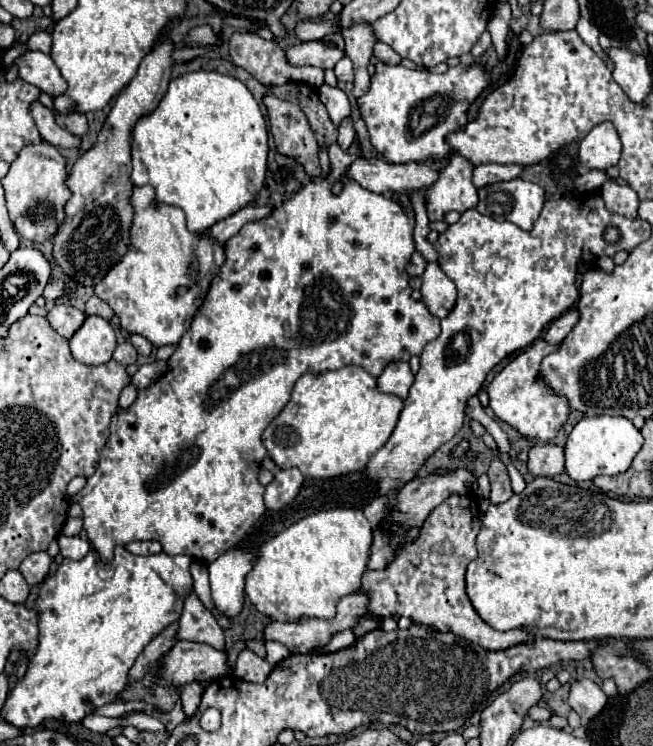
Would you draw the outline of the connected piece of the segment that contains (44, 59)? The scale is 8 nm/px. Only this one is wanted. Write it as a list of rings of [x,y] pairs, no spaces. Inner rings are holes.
[[[28,50],[24,56],[16,60],[16,64],[20,78],[46,92],[50,98],[56,98],[66,92],[66,80],[62,78],[60,70],[56,68],[48,54]]]

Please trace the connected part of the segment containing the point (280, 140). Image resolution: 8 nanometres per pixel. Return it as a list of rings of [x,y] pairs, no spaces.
[[[272,93],[264,96],[263,103],[270,116],[270,130],[276,150],[286,154],[286,158],[302,162],[306,174],[318,178],[322,174],[318,164],[318,142],[306,122],[306,114],[302,114],[302,108],[292,102],[278,100]]]

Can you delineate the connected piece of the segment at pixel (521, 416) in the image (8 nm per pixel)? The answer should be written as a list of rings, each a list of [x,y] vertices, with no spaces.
[[[538,338],[534,344],[530,344],[526,350],[522,350],[522,354],[518,354],[488,384],[490,408],[494,410],[494,414],[500,420],[504,420],[506,424],[510,424],[512,428],[516,428],[522,436],[532,438],[532,440],[538,440],[538,442],[552,440],[558,434],[558,430],[562,428],[562,424],[566,422],[568,412],[570,412],[566,398],[556,396],[550,388],[546,388],[542,382],[536,380],[542,358],[548,356],[552,350],[556,350],[556,346],[546,344],[542,338]]]

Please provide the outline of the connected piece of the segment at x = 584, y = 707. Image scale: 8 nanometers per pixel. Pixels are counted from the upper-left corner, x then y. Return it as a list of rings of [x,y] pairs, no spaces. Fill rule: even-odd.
[[[580,680],[574,682],[570,688],[570,698],[568,704],[572,706],[572,710],[576,710],[584,720],[592,720],[594,716],[598,716],[602,712],[602,708],[606,706],[606,694],[600,690],[598,684],[594,684],[592,680]]]

